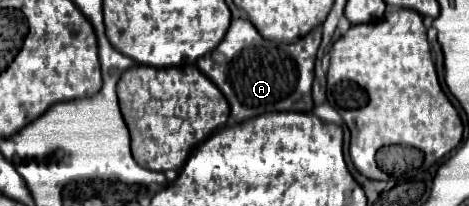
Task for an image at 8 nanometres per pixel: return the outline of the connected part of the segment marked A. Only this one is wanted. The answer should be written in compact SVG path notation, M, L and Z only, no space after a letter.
M233 19L231 27L227 29L227 35L223 37L223 43L219 43L219 47L211 51L211 55L203 55L197 67L227 97L231 105L231 123L241 123L243 119L251 119L267 111L313 111L311 83L313 83L313 65L319 43L321 43L321 31L309 31L303 39L291 45L273 43L263 39L249 19Z

